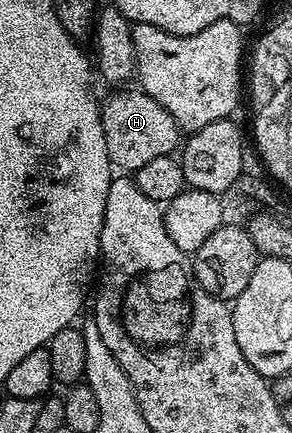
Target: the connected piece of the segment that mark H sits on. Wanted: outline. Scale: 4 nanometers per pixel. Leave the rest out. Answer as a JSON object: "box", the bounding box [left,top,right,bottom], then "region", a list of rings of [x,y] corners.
{"box":[100,88,180,171],"region":[[[133,88],[127,93],[112,94],[100,105],[104,147],[108,147],[111,166],[118,171],[133,171],[144,167],[144,163],[152,163],[152,159],[169,157],[180,145],[180,130],[176,119],[172,119],[172,115],[168,115],[168,111],[160,107],[156,99],[142,92],[141,88]]]}

